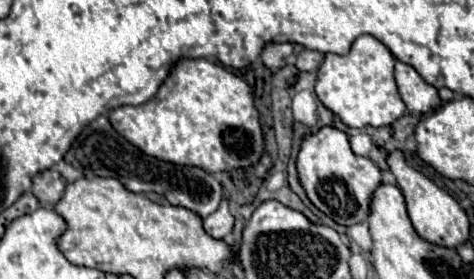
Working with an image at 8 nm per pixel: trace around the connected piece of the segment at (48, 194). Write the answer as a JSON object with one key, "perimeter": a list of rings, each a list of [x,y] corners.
{"perimeter":[[[52,169],[38,173],[32,181],[32,193],[44,205],[56,205],[62,199],[64,191],[66,191],[64,177]]]}

